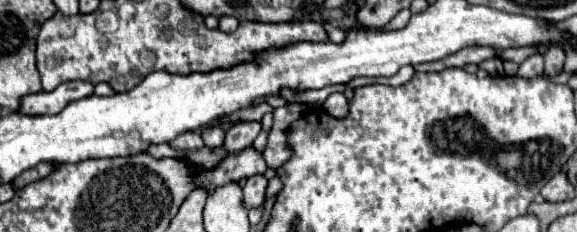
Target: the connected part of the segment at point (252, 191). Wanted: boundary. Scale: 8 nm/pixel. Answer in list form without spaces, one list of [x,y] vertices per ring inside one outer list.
[[[251,176],[247,178],[247,184],[243,188],[243,200],[245,200],[245,208],[253,208],[253,206],[261,206],[265,202],[265,192],[267,192],[267,184],[269,180],[265,176]]]

